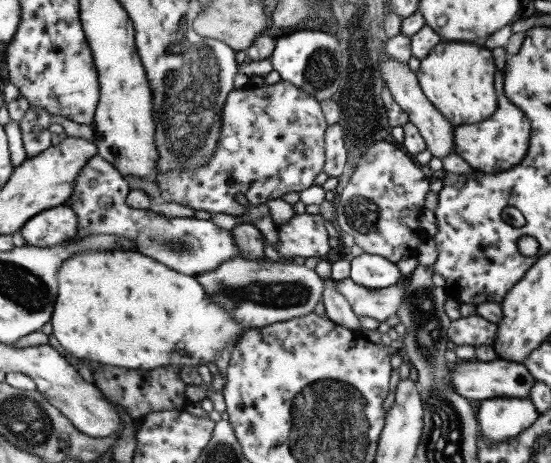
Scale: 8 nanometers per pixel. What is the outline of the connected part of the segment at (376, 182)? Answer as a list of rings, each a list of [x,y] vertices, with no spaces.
[[[388,141],[372,143],[358,157],[348,183],[337,196],[335,219],[340,233],[352,235],[363,253],[379,255],[395,264],[404,257],[416,258],[418,247],[429,239],[418,224],[429,183],[419,164],[399,145]]]

